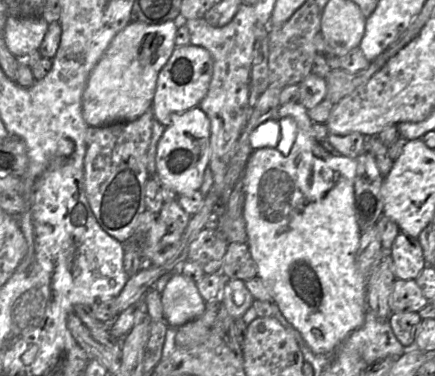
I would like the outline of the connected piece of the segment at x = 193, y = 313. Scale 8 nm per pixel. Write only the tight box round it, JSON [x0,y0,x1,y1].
[161,272,206,328]

